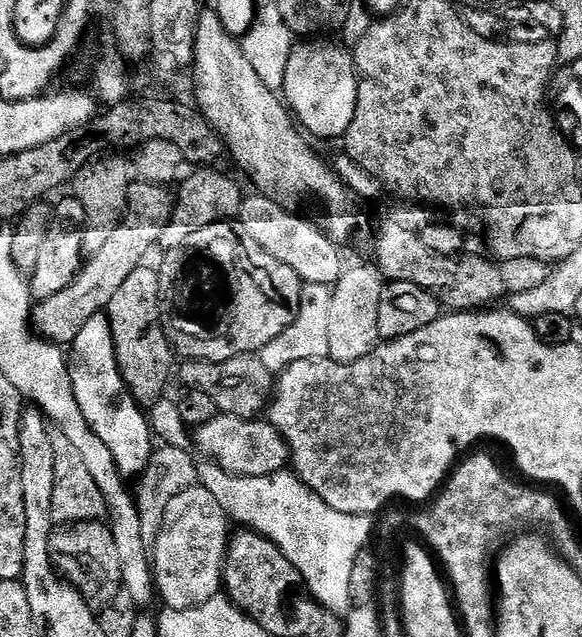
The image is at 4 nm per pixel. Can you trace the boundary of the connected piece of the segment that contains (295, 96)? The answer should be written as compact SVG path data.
M306 40L295 45L288 60L288 72L284 72L281 93L290 113L307 135L341 139L352 124L352 116L356 116L358 73L354 71L349 49L329 46L326 42L329 41Z

